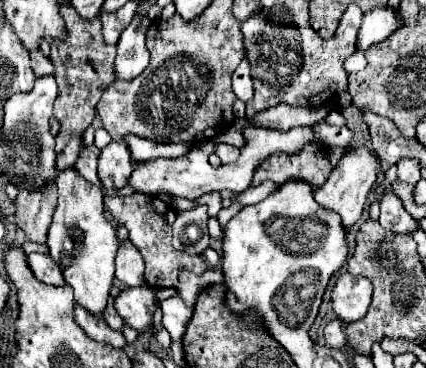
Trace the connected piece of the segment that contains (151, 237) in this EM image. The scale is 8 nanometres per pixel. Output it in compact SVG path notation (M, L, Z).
M133 194L133 196L113 196L105 198L105 208L113 214L113 218L127 226L129 240L137 246L145 260L145 280L151 288L169 288L177 284L177 272L189 270L189 272L205 272L207 266L201 256L191 256L187 252L177 252L171 243L171 228L176 218L174 208L161 202L159 198L145 196L145 194Z

